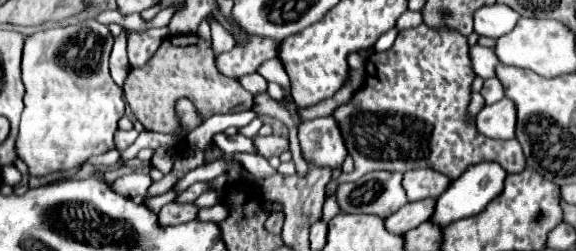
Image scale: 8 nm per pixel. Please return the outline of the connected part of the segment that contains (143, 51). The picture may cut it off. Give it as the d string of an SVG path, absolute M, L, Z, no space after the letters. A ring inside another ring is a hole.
M152 28L142 33L133 32L127 42L127 54L132 68L143 67L169 36L169 28Z

